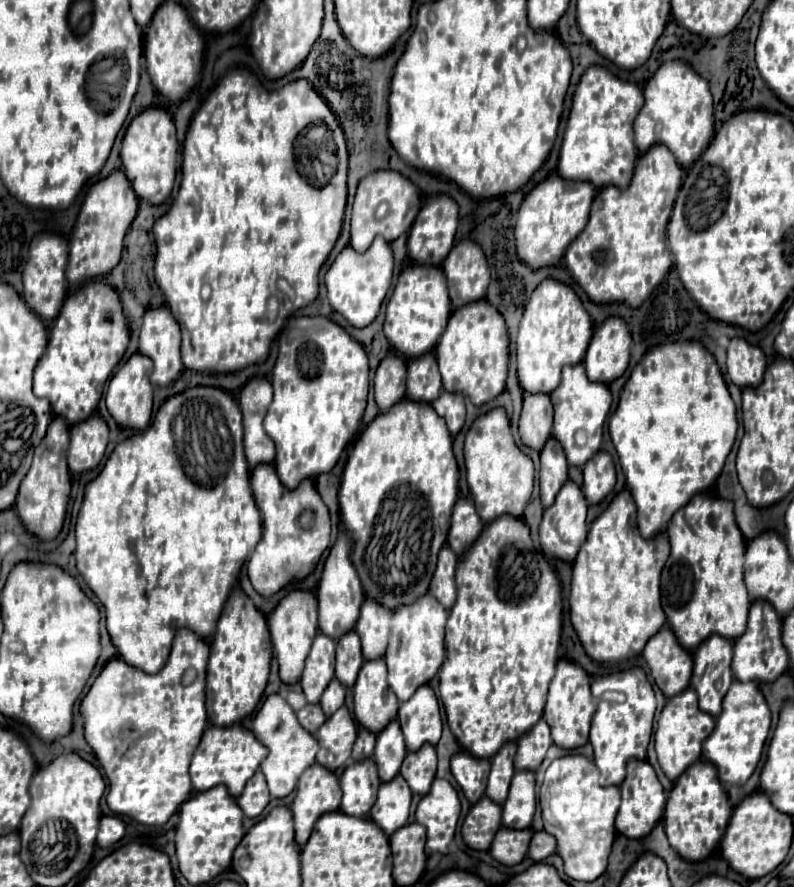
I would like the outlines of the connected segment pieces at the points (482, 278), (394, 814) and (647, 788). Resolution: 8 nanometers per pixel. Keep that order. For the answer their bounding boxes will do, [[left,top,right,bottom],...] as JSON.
[[443,240,489,308],[369,774,411,836],[615,760,665,838]]

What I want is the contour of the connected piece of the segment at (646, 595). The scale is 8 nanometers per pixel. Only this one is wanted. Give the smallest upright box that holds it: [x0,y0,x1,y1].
[571,488,669,662]

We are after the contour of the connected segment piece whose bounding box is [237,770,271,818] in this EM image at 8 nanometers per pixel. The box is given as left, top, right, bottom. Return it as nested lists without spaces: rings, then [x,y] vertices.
[[[259,770],[259,774],[255,774],[255,778],[251,778],[251,782],[247,782],[243,794],[237,798],[237,804],[241,806],[245,816],[257,818],[265,810],[269,800],[271,800],[271,796],[267,790],[267,782],[263,778],[263,772]]]

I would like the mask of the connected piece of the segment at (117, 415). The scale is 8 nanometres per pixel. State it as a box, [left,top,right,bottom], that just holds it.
[107,354,153,430]

